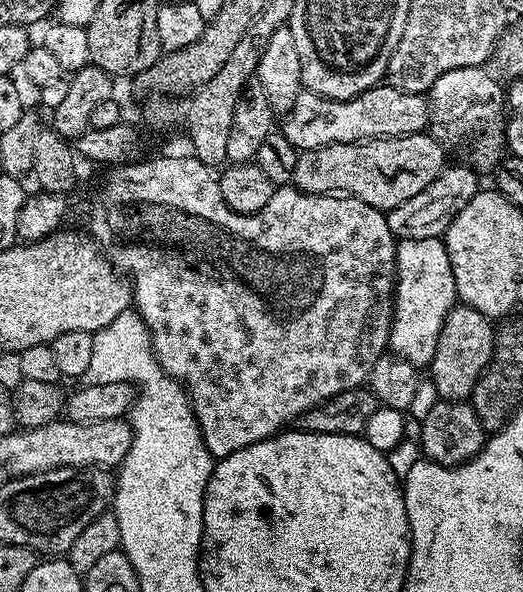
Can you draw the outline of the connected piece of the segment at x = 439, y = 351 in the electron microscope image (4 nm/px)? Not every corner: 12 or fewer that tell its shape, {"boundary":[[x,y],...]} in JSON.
{"boundary":[[455,305],[427,368],[438,400],[468,400],[493,360],[494,320]]}

